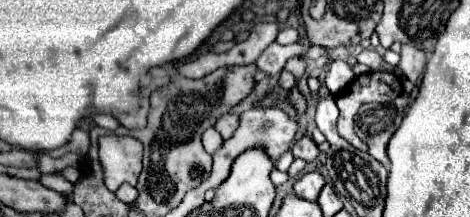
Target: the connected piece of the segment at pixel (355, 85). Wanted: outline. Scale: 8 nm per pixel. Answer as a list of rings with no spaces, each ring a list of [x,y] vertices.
[[[368,72],[358,76],[338,98],[336,106],[340,110],[338,132],[344,140],[348,140],[358,150],[368,150],[368,146],[354,134],[354,118],[362,104],[380,102],[388,104],[392,98],[402,94],[402,82],[392,72]]]

